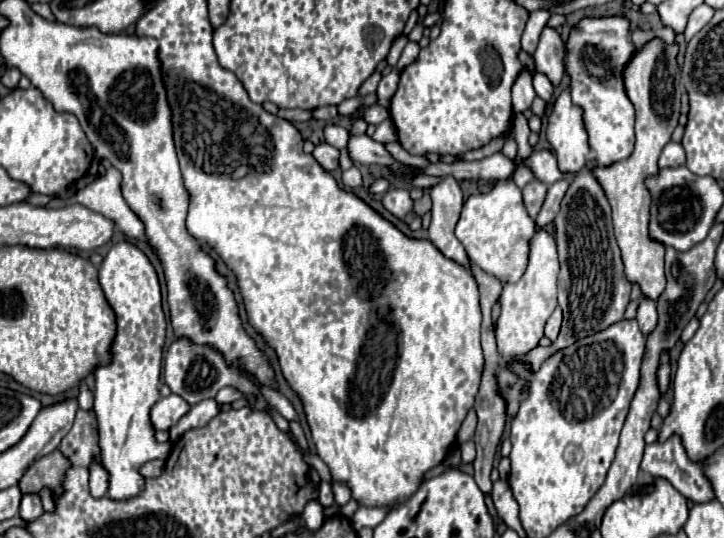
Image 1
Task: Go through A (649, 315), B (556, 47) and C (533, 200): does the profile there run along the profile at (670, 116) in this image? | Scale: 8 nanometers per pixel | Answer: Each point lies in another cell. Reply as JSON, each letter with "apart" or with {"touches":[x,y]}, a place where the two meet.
{"A":{"touches":[648,296]},"B":"apart","C":"apart"}

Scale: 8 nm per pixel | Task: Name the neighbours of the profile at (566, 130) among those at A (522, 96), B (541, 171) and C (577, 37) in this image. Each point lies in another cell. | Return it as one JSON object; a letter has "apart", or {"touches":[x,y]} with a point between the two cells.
{"A":"apart","B":{"touches":[557,164]},"C":{"touches":[581,121]}}

